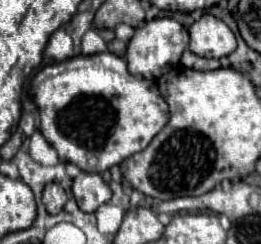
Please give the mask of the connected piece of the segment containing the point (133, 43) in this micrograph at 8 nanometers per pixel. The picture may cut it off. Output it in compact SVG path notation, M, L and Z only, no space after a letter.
M163 17L163 19L153 19L149 23L143 23L141 27L135 29L135 35L131 37L129 45L127 45L127 65L129 65L129 73L131 75L139 75L149 79L151 77L161 77L167 71L171 71L173 67L179 65L181 53L185 51L189 43L189 33L187 29L177 23L171 17Z

